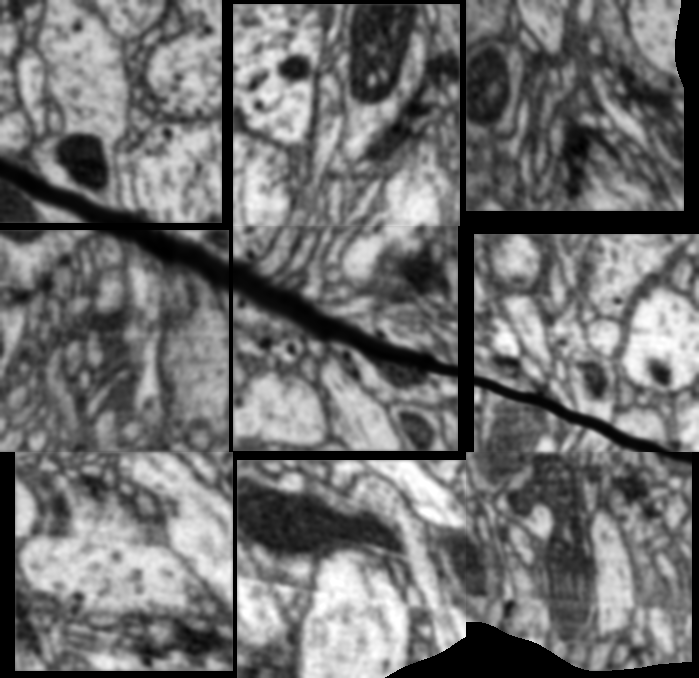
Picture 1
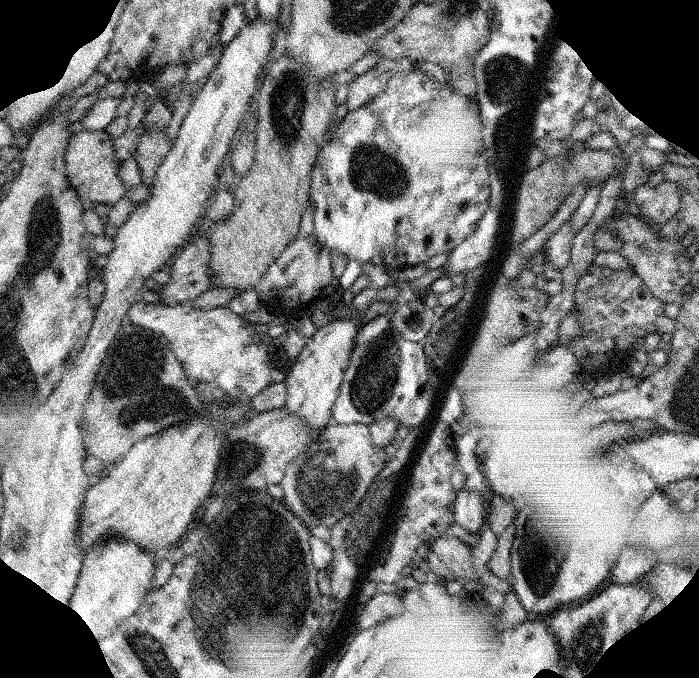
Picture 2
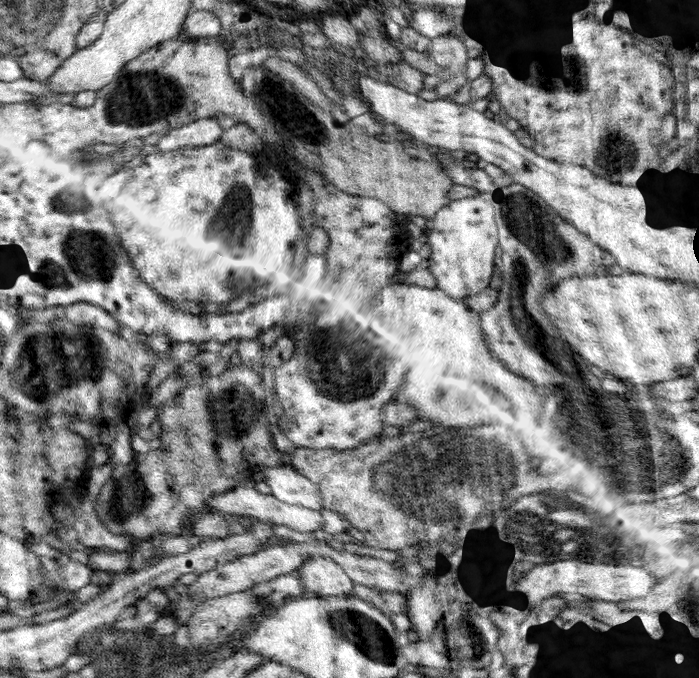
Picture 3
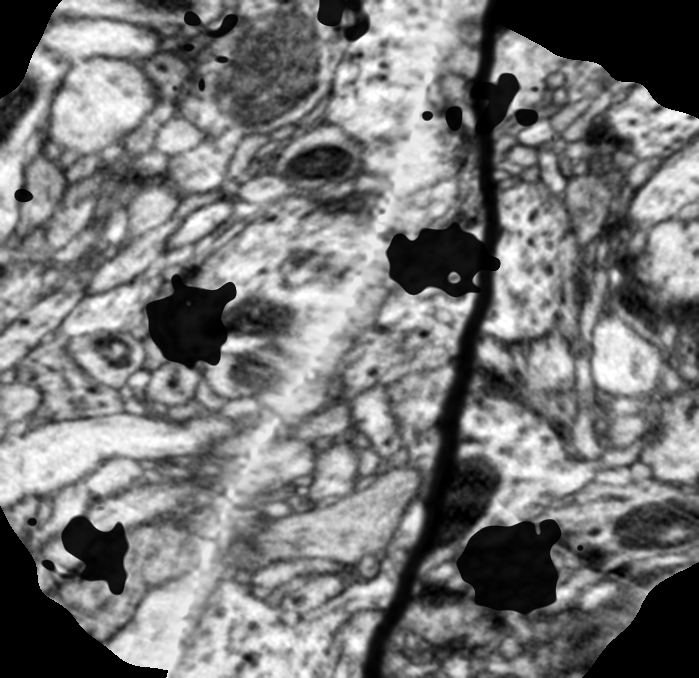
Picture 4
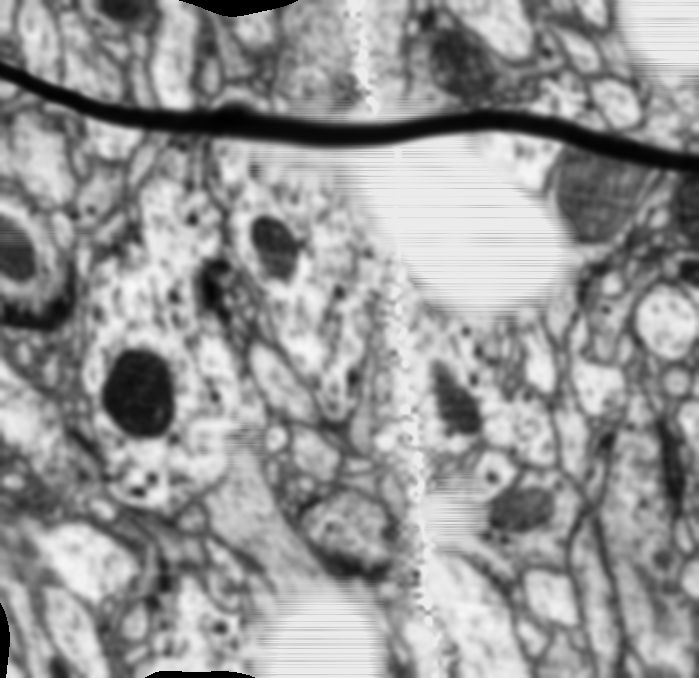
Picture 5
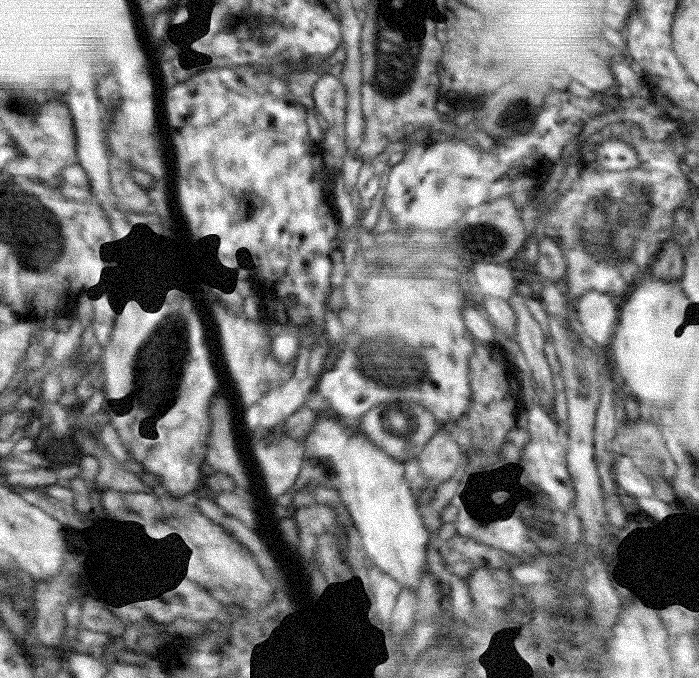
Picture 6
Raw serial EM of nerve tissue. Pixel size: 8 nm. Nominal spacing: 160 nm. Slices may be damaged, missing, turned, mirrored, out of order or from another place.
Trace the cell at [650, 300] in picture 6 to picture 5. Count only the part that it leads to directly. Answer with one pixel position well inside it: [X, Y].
[665, 323]

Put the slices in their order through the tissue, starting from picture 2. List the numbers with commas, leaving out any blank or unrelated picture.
2, 3, 1, 6, 4, 5

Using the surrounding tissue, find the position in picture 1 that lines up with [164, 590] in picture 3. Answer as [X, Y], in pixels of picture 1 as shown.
[568, 159]

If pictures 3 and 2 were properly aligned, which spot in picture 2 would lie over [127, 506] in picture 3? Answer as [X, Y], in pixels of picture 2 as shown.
[598, 309]

